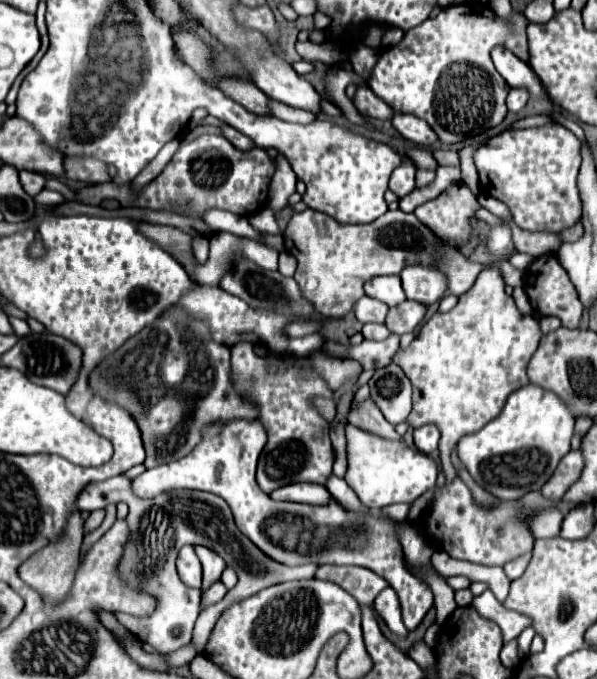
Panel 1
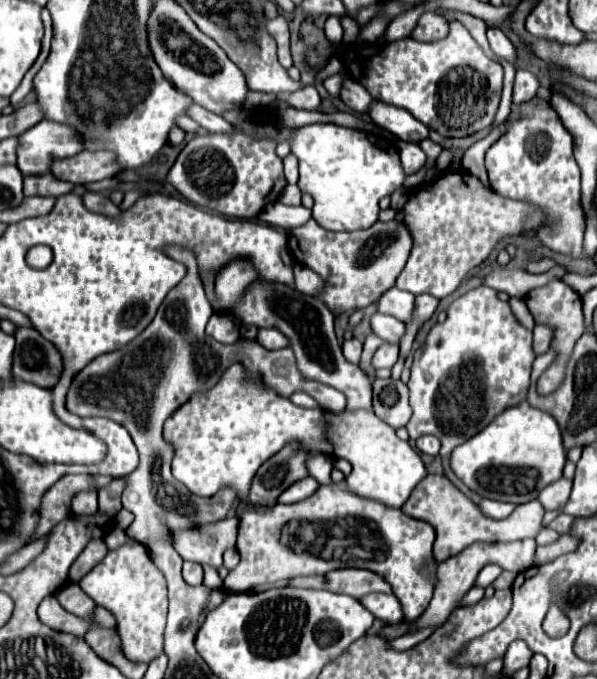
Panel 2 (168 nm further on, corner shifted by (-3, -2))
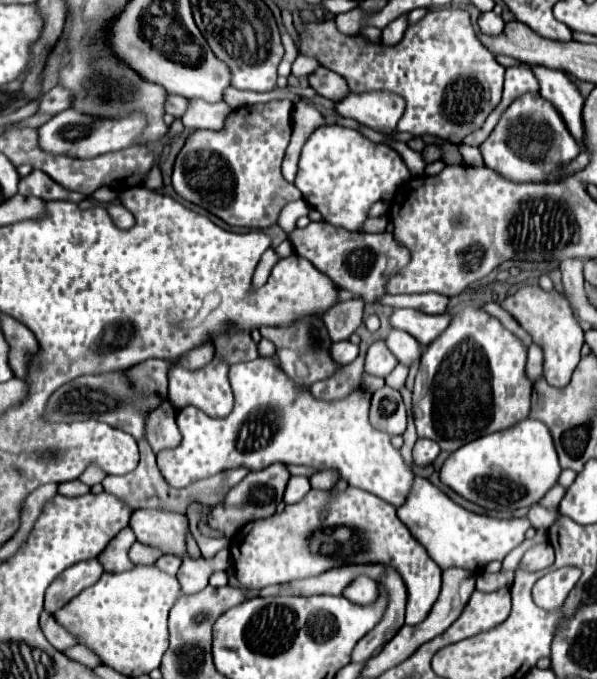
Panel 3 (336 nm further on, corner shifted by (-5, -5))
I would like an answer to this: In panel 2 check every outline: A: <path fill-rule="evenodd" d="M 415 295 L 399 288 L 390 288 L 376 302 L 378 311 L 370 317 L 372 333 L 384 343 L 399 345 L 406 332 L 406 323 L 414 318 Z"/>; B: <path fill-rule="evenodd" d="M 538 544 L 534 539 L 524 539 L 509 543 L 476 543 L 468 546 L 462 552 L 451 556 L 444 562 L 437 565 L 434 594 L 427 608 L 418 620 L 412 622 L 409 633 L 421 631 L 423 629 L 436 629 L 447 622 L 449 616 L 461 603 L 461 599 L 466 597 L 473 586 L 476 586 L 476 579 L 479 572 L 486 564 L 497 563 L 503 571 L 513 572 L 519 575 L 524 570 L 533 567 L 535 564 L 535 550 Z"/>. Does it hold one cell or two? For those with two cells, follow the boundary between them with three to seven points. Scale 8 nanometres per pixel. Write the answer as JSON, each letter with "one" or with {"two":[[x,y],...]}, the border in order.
{"A":{"two":[[377,311],[393,315],[405,323]]},"B":"one"}

